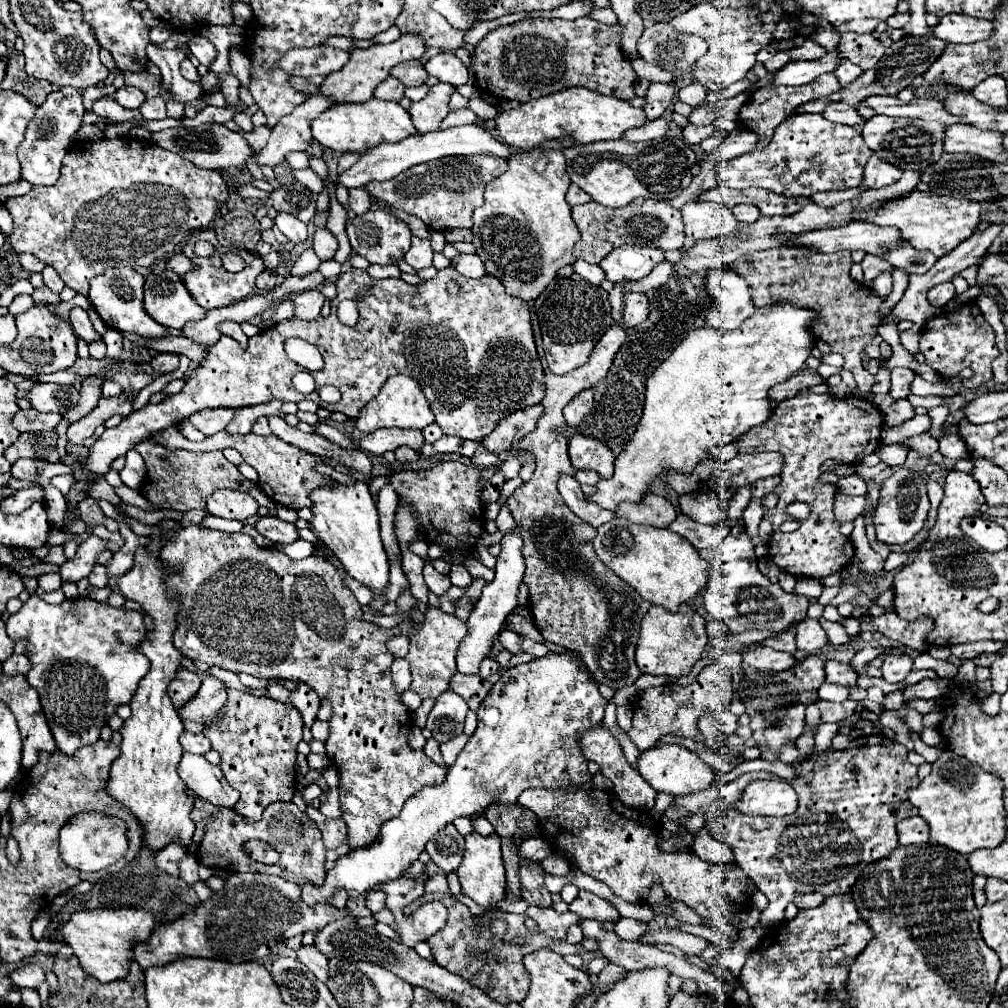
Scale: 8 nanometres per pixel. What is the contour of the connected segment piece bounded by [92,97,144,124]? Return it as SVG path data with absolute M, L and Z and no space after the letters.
M100 97L98 101L94 101L92 111L94 111L96 115L106 117L106 119L116 121L116 123L122 123L122 121L135 121L139 124L144 121L144 117L140 115L138 109L126 109L126 107L122 107L120 103L116 103L116 101L110 99L110 97Z

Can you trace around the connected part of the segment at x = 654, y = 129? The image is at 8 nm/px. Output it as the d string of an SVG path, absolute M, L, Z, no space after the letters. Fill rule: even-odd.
M654 119L654 121L648 121L646 125L642 127L636 127L636 129L630 129L630 133L626 133L622 139L626 141L654 141L658 137L664 137L664 133L668 131L668 121L664 119Z

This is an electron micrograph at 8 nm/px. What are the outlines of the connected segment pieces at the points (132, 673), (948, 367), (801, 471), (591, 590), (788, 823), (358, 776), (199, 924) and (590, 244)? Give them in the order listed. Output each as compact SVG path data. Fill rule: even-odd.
M32 595L16 615L10 615L6 633L14 641L28 641L24 655L32 667L26 681L38 691L56 745L66 755L100 739L100 729L120 705L130 703L138 681L150 669L150 661L136 651L136 643L146 637L142 615L88 597L48 605Z
M970 303L960 305L958 311L938 313L926 323L926 331L920 339L920 351L926 357L926 365L932 367L940 377L952 379L964 369L972 369L972 377L964 379L966 389L978 389L986 385L992 379L992 361L1000 355L994 343L994 329L984 319L976 319L976 315L978 311Z
M804 391L791 399L780 402L774 415L756 429L750 429L744 437L736 439L738 451L758 453L758 451L776 451L784 455L782 465L782 483L776 487L780 497L774 511L768 511L764 519L774 525L774 541L770 541L770 559L786 573L794 577L812 577L826 579L842 571L854 557L854 545L838 529L838 521L832 511L836 487L830 483L820 483L822 463L834 459L838 463L856 465L866 455L876 453L880 445L882 415L880 411L862 397L844 397L838 399L830 394L816 394ZM794 501L804 501L810 505L810 515L806 521L800 521L800 529L794 533L780 531L780 525L786 519L792 519L786 507Z
M612 325L594 345L588 365L568 375L548 373L544 377L544 415L540 417L534 433L512 446L513 450L528 449L534 455L536 471L532 473L530 481L524 481L508 499L508 509L520 525L520 535L524 537L526 573L522 583L526 583L530 589L528 607L538 631L546 641L576 651L594 679L612 689L632 685L640 677L640 669L634 661L634 649L640 633L640 621L650 609L650 603L640 595L636 603L636 591L598 559L592 547L596 529L580 521L580 517L576 517L564 505L556 483L560 475L574 475L576 471L568 457L568 439L562 437L566 429L562 409L582 389L594 387L606 377L612 359L624 341L624 329L620 325Z
M882 733L862 735L853 739L844 749L829 748L825 751L814 751L804 761L800 761L796 769L796 777L788 779L788 783L794 787L798 795L798 809L794 815L788 817L748 817L738 809L728 809L726 817L718 817L718 807L734 807L734 803L742 797L748 783L752 783L754 779L770 779L770 773L746 773L724 787L712 785L706 791L674 799L672 805L684 807L692 815L704 809L706 829L718 841L726 843L732 849L738 867L744 869L744 873L754 881L756 889L760 889L768 897L770 903L760 917L762 927L772 927L784 921L786 905L792 903L794 897L800 893L824 893L824 895L848 893L866 865L886 857L892 849L898 847L896 823L904 817L918 815L918 811L908 801L908 789L916 787L920 779L916 775L916 765L910 765L906 759L908 749L894 741L883 743L883 738L886 737Z
M190 525L190 527L182 527L180 531L176 531L172 535L170 541L166 541L166 545L160 551L160 561L162 565L170 571L170 575L164 579L166 587L170 591L170 595L178 597L178 627L174 631L174 647L188 659L192 661L204 661L210 667L216 665L220 669L238 673L250 673L254 677L264 677L264 679L284 679L284 677L298 677L298 681L306 683L308 687L312 687L320 699L328 699L332 703L332 717L328 721L330 725L330 737L326 739L326 755L328 759L332 759L334 767L340 773L340 811L342 811L342 819L346 823L348 829L348 845L350 849L362 849L364 845L372 845L372 841L376 841L376 837L380 835L380 825L388 819L398 817L398 813L402 811L404 803L416 795L422 787L426 785L440 785L444 781L444 767L436 765L432 759L426 757L424 751L414 751L408 745L408 731L410 725L402 723L402 721L410 721L410 713L406 709L406 705L400 701L400 697L394 693L392 689L392 673L390 673L390 665L394 661L394 655L388 651L386 641L396 637L396 635L406 635L408 633L408 621L414 621L410 617L410 609L416 609L416 599L412 597L410 589L404 589L400 593L400 597L396 599L396 613L402 613L404 619L400 625L392 627L392 629L384 629L372 623L366 623L362 617L362 609L360 603L356 601L354 593L346 587L342 575L336 571L336 567L332 565L332 559L328 555L328 549L324 547L324 543L316 543L316 551L302 561L294 561L290 559L286 553L270 549L270 547L258 547L254 543L254 539L250 535L244 533L224 533L224 531L214 531L214 529L204 529L200 525Z
M232 873L226 879L224 889L214 893L208 901L198 903L194 911L188 911L174 921L168 921L154 929L146 951L154 955L154 965L166 965L180 957L204 957L230 963L256 961L270 953L270 949L284 939L302 935L304 931L320 931L324 925L344 919L350 909L336 909L328 903L304 905L302 889L282 877L260 873Z
M636 199L636 201L632 201L620 209L604 207L596 201L590 201L584 205L572 207L572 219L582 233L582 239L574 247L574 257L582 259L586 263L600 263L612 249L626 245L626 243L656 245L664 251L680 249L684 245L682 215L678 209L674 209L666 201Z

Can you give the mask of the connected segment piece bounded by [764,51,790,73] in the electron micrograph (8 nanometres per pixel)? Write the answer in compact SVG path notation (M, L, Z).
M778 51L770 61L766 61L766 63L764 63L764 67L768 69L768 73L776 73L776 69L782 69L788 61L790 61L790 57L788 57L786 53Z

